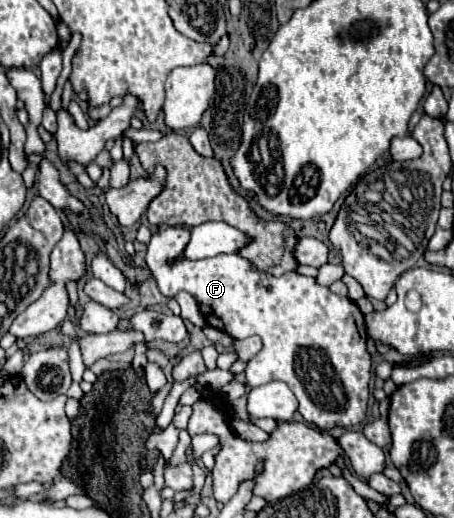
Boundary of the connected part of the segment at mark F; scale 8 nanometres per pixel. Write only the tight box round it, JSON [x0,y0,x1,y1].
[147,227,371,431]

